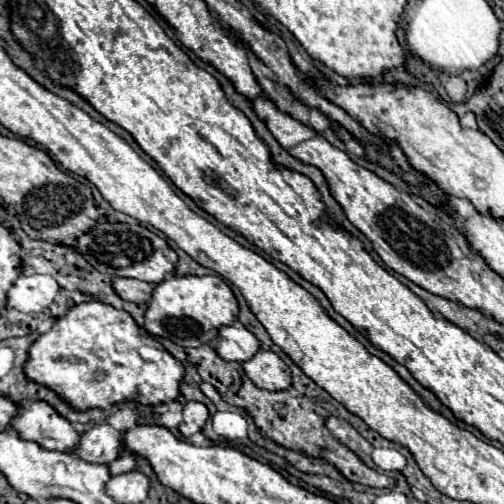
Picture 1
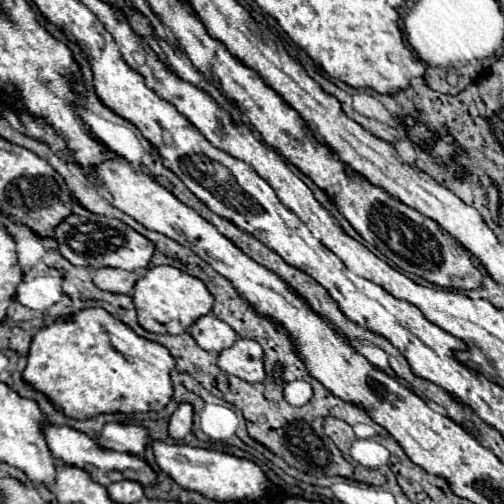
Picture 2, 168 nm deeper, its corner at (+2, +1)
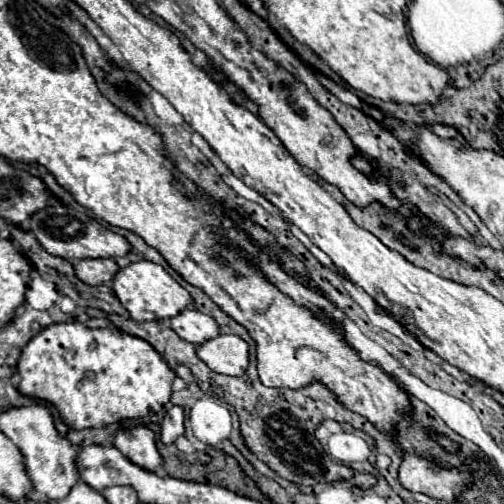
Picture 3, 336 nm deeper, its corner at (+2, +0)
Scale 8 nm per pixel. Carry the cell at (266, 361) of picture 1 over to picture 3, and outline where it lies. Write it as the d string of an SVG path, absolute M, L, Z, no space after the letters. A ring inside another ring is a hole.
M218 335L196 347L196 355L216 373L242 375L248 367L248 345L238 335Z

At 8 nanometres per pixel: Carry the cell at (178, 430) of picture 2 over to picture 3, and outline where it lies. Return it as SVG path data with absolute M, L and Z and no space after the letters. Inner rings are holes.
M170 407L160 423L160 441L164 445L170 445L184 433L184 409L182 407Z

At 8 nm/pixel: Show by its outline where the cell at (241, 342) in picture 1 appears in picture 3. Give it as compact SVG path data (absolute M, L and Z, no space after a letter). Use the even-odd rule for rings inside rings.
M184 309L176 317L170 319L170 327L192 345L202 345L210 337L218 335L218 325L210 315L200 313L198 309Z

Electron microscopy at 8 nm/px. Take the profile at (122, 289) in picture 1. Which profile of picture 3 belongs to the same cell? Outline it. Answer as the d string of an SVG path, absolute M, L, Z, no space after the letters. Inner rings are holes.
M82 259L74 265L76 277L88 285L102 285L102 283L110 283L114 273L120 267L116 265L114 259Z

